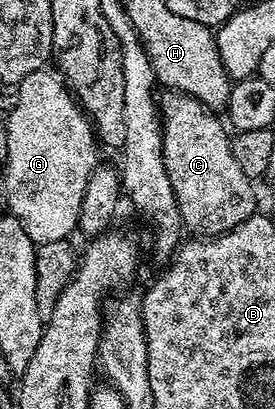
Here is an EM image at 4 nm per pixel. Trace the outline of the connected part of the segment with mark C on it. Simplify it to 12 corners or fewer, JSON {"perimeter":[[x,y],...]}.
{"perimeter":[[191,95],[159,101],[184,232],[222,237],[258,212],[226,122]]}

